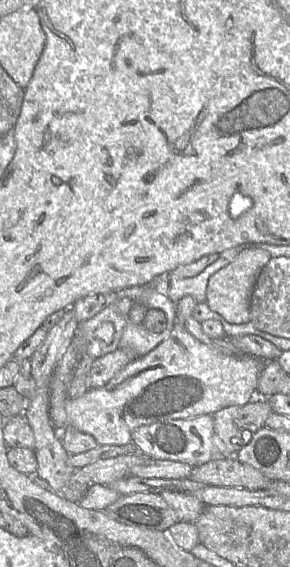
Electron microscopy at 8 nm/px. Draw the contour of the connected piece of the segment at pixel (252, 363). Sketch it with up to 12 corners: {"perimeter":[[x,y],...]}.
{"perimeter":[[176,320],[103,387],[50,404],[99,446],[262,398],[264,360]]}

